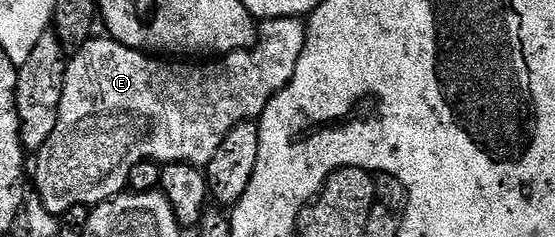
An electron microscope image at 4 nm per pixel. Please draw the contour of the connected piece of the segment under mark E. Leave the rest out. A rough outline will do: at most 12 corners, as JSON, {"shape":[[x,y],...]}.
{"shape":[[270,19],[203,63],[93,36],[35,154],[46,211],[208,166],[288,88],[307,34]]}

